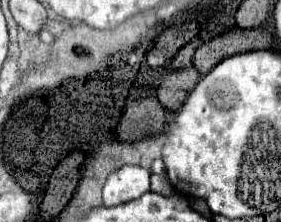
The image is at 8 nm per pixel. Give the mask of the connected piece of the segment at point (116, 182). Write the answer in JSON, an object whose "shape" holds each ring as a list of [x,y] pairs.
{"shape":[[[122,166],[104,184],[104,206],[118,206],[150,190],[150,172],[142,166]]]}

